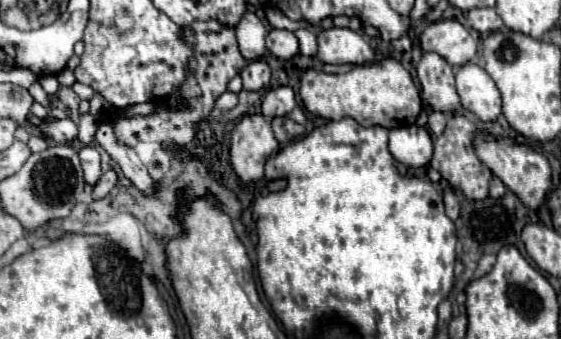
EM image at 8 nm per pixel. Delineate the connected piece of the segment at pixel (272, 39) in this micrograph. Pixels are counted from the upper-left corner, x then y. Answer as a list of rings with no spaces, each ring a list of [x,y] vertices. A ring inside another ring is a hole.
[[[272,29],[266,35],[266,47],[278,59],[292,59],[298,53],[298,39],[292,31],[286,29]]]

